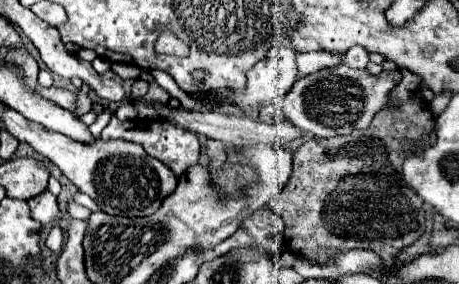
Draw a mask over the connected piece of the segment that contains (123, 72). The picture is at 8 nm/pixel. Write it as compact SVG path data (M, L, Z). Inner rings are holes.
M113 64L111 70L113 70L121 80L125 80L125 78L133 78L133 80L137 80L139 74L141 74L141 68L137 68L137 66L129 66L129 64Z

